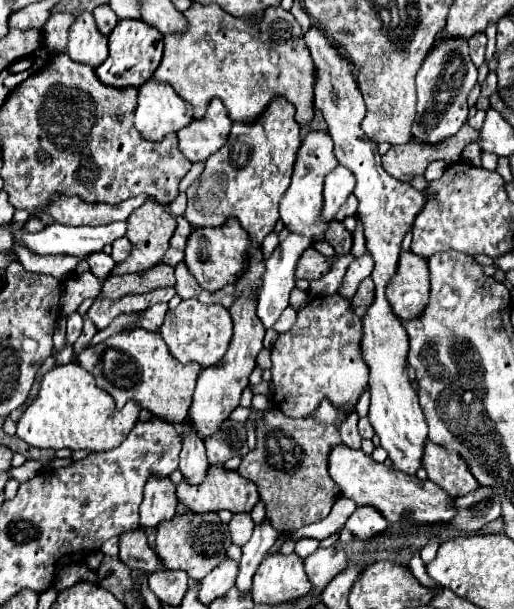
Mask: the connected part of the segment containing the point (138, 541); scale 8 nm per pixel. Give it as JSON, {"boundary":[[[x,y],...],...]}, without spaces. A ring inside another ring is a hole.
{"boundary":[[[143,530],[121,534],[119,558],[135,572],[151,574],[151,572],[163,568],[163,560],[159,560],[157,552],[153,548],[149,548],[147,536]]]}

